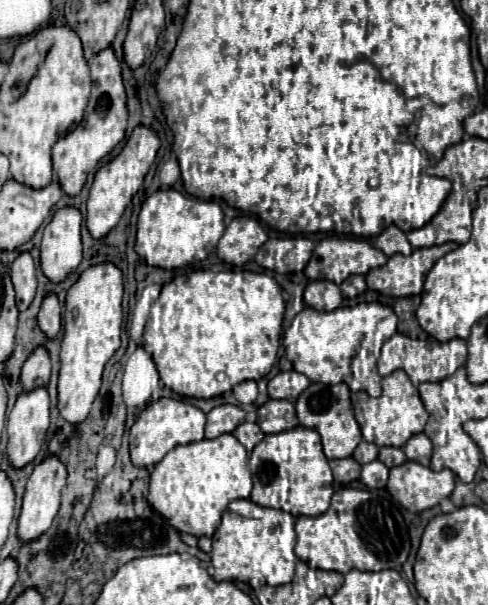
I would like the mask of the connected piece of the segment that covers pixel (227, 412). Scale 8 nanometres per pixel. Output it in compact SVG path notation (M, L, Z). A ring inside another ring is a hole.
M220 405L208 413L206 439L216 439L224 433L232 433L244 421L244 411L236 405Z

